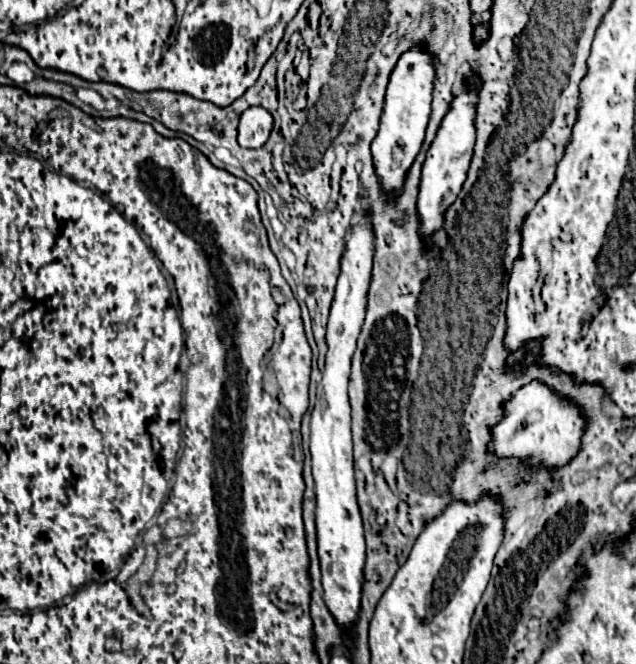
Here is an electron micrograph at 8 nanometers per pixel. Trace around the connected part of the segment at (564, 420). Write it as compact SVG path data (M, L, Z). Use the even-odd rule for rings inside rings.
M532 380L512 394L504 404L504 418L492 426L488 452L498 458L516 458L530 470L558 470L566 466L582 446L582 434L586 426L584 410L580 404L564 398L560 392L548 388L540 380Z

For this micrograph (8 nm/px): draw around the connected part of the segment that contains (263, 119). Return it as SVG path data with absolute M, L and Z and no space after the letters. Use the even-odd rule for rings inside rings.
M250 106L240 114L238 144L242 148L260 148L272 130L272 116L262 106Z

